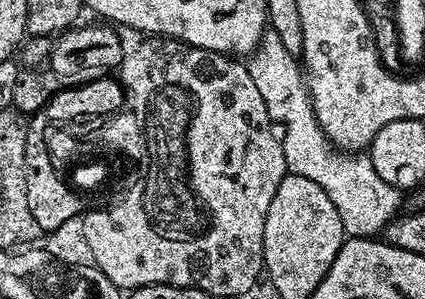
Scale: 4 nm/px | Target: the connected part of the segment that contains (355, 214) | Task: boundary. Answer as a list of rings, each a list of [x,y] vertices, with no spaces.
[[[267,30],[261,36],[256,50],[248,57],[247,67],[259,89],[259,95],[263,102],[267,102],[267,114],[273,119],[274,125],[279,126],[286,169],[295,175],[309,178],[327,192],[335,209],[339,210],[346,237],[376,237],[398,215],[397,207],[401,204],[402,193],[379,178],[368,155],[341,155],[331,150],[330,142],[317,121],[302,65],[298,57],[287,52],[279,35]]]

